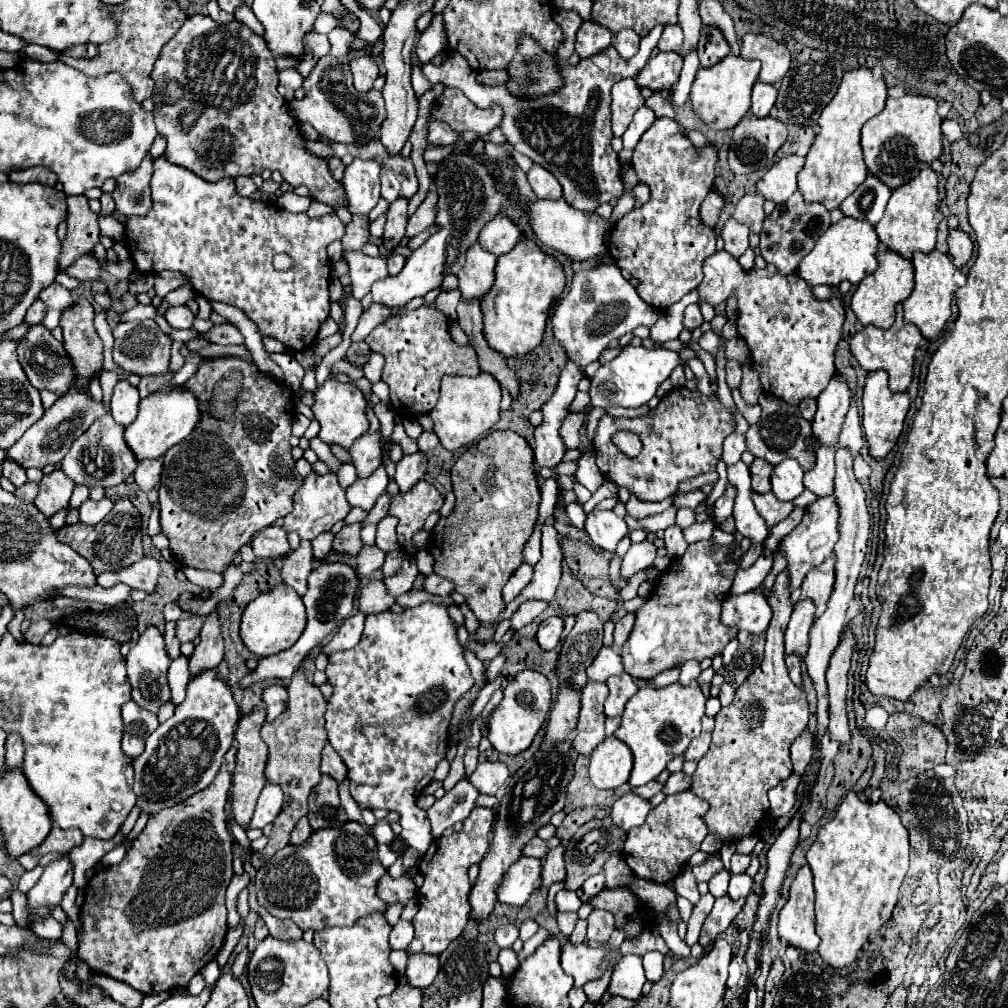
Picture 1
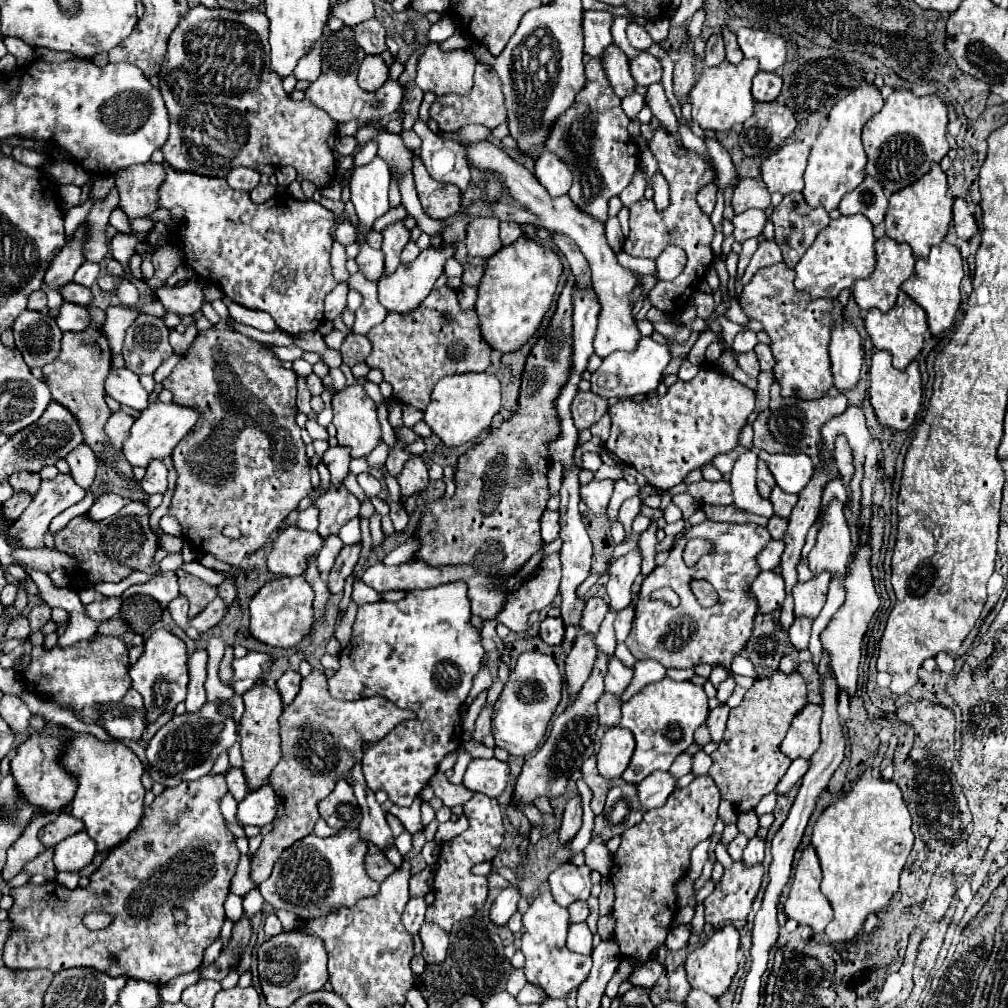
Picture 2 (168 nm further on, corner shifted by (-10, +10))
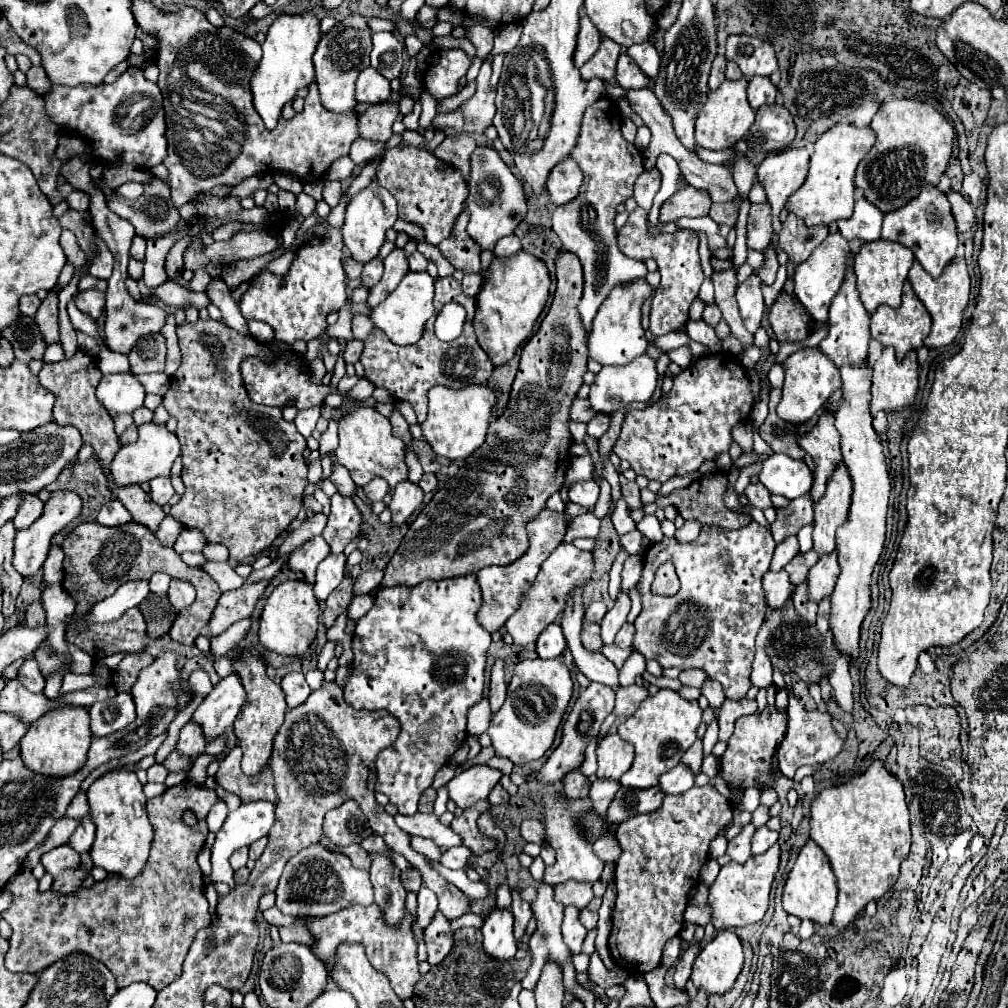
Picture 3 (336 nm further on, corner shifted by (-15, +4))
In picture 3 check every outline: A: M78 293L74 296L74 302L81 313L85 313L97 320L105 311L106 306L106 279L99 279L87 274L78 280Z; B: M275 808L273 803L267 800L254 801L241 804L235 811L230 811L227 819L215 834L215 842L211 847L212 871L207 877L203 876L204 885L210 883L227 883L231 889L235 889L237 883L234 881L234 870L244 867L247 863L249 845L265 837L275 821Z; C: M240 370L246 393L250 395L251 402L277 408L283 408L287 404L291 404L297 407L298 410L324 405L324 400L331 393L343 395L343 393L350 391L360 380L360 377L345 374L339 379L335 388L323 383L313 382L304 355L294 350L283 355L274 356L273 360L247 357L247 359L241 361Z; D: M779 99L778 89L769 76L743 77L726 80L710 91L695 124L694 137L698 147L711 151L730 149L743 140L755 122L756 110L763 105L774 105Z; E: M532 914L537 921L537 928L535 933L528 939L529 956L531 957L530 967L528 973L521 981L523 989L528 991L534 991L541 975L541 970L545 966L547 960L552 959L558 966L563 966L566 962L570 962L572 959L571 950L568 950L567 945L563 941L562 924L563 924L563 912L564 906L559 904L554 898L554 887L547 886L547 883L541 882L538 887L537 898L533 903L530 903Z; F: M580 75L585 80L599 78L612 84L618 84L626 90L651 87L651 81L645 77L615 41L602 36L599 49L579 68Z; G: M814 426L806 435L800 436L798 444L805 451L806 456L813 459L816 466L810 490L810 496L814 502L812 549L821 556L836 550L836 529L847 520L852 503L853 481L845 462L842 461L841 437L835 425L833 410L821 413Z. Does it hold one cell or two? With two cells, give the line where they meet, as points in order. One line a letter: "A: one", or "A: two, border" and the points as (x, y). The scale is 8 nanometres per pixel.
A: two, border (78, 291), (94, 287), (105, 293)
B: two, border (248, 847), (242, 846), (229, 858), (229, 863), (234, 869)
C: one
D: two, border (749, 79), (746, 85), (746, 99), (755, 110)
E: one
F: two, border (623, 49), (615, 60), (613, 73), (616, 83)
G: two, border (841, 461), (834, 466), (834, 469), (826, 478), (823, 494), (814, 502)

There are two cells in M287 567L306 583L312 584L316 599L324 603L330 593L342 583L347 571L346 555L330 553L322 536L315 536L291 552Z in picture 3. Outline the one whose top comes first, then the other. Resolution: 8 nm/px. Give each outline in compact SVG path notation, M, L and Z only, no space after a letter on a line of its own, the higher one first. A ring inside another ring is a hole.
M322 536L311 537L297 549L291 552L287 567L298 574L302 580L315 584L316 570L319 563L330 555L330 548Z
M344 553L327 555L316 570L314 595L318 602L324 603L330 593L342 583L346 568L346 555Z

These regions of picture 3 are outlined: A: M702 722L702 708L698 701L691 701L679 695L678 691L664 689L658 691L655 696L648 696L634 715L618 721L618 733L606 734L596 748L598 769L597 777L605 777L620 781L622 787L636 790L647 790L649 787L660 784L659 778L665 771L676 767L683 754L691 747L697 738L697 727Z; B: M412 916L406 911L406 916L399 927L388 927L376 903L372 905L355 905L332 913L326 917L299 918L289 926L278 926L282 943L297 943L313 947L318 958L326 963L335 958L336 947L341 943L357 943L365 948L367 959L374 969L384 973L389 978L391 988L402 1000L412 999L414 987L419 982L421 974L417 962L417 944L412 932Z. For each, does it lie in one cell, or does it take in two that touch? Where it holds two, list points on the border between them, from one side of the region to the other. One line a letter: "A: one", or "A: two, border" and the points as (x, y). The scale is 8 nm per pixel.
A: two, border (618, 733), (621, 738), (631, 745), (634, 755), (629, 768), (617, 779)
B: two, border (305, 919), (305, 925), (314, 940), (313, 946)

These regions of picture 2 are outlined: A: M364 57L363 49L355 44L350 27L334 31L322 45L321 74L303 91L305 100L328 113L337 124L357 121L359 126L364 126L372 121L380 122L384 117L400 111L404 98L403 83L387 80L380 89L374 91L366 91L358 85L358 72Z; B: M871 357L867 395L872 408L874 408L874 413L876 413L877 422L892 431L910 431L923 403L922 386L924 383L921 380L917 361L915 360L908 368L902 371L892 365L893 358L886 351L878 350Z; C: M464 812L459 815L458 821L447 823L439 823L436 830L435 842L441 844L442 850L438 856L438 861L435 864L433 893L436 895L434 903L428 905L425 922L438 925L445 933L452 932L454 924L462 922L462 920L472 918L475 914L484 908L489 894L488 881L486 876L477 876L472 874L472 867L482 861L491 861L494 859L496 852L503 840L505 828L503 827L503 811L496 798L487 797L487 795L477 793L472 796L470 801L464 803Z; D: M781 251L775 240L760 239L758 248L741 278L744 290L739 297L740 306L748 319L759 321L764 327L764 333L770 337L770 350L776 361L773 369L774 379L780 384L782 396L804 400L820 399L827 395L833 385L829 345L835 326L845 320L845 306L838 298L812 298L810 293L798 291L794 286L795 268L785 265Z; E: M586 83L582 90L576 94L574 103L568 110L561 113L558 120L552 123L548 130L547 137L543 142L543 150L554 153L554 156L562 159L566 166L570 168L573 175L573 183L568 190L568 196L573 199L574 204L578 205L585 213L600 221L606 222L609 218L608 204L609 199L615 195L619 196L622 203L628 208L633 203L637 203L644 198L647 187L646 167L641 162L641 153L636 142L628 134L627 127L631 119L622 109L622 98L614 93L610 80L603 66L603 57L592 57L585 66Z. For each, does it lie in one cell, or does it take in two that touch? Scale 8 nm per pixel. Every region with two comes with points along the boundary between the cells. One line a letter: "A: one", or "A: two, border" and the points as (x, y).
A: one
B: one
C: two, border (463, 812), (467, 818), (467, 827), (460, 834), (441, 844)
D: two, border (783, 261), (762, 266), (744, 287)
E: two, border (640, 161), (635, 166), (631, 179), (619, 195)

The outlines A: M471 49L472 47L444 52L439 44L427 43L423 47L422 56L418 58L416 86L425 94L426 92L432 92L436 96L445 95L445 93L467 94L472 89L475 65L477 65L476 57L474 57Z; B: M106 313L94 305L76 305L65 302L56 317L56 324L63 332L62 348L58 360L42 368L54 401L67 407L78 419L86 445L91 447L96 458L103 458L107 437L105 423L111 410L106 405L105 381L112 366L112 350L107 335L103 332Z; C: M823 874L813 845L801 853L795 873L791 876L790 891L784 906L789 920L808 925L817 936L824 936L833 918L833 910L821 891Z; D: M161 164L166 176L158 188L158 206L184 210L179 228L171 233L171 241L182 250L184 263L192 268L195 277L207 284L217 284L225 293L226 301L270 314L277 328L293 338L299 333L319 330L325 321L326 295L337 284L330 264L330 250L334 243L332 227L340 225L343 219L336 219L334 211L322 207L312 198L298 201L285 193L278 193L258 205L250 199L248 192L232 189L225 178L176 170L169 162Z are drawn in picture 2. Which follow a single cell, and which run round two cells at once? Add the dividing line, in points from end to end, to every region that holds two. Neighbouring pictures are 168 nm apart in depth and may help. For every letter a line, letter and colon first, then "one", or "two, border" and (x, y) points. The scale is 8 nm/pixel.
A: one
B: two, border (85, 306), (88, 317), (86, 326), (82, 329), (63, 332)
C: one
D: one

